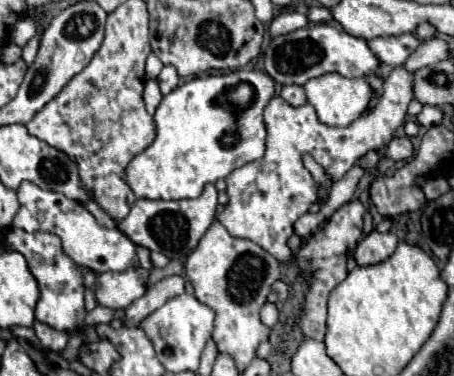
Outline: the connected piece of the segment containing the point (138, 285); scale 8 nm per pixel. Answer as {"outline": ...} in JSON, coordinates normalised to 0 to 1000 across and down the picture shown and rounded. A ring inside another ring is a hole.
{"outline":[[[315,713],[214,729],[209,798],[218,814],[275,824],[293,798],[319,782],[319,739],[324,739],[324,718]]]}

